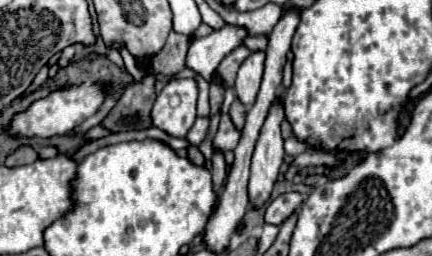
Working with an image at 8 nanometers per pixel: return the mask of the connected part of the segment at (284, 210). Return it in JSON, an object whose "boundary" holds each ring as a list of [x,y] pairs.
{"boundary":[[[284,193],[278,195],[266,209],[264,221],[272,225],[280,225],[290,213],[294,213],[302,205],[302,195],[300,193]]]}

